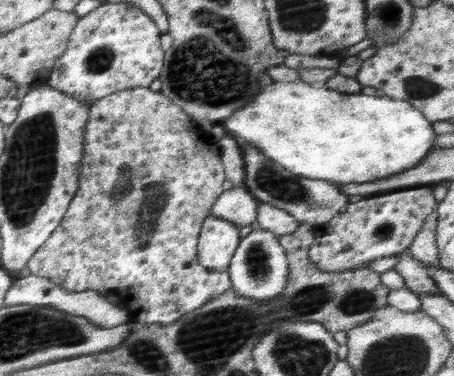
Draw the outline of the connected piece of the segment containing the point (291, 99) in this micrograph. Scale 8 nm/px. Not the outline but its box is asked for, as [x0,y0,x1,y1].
[223,81,436,183]

